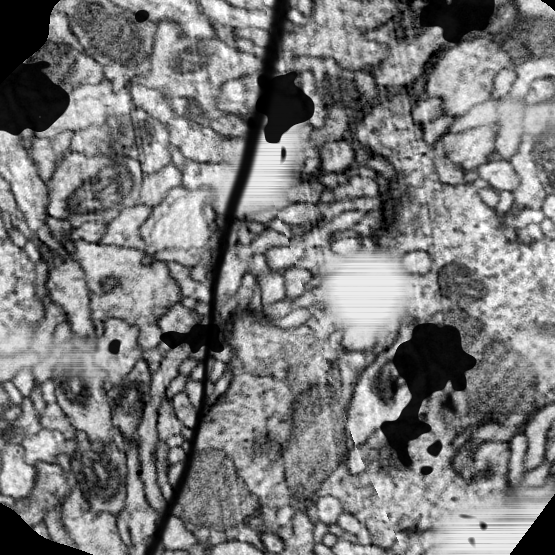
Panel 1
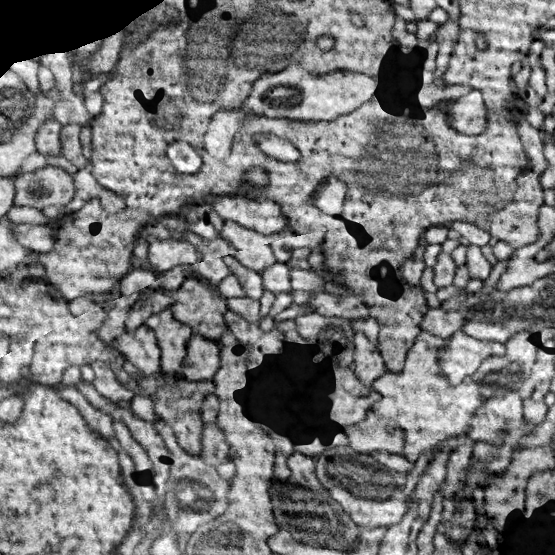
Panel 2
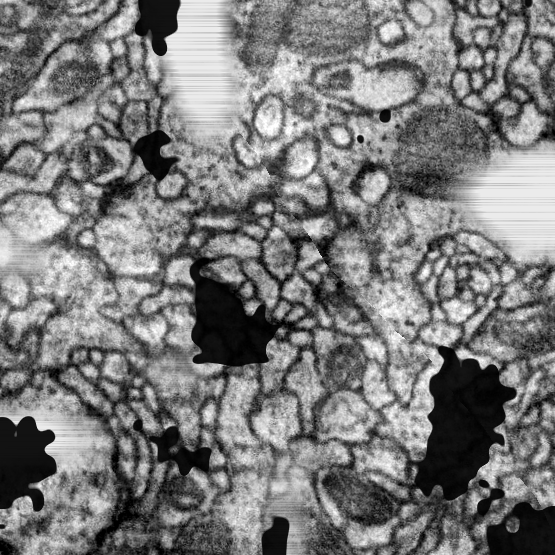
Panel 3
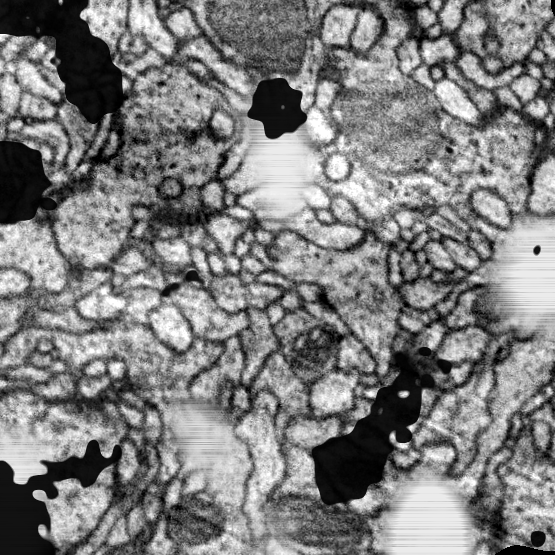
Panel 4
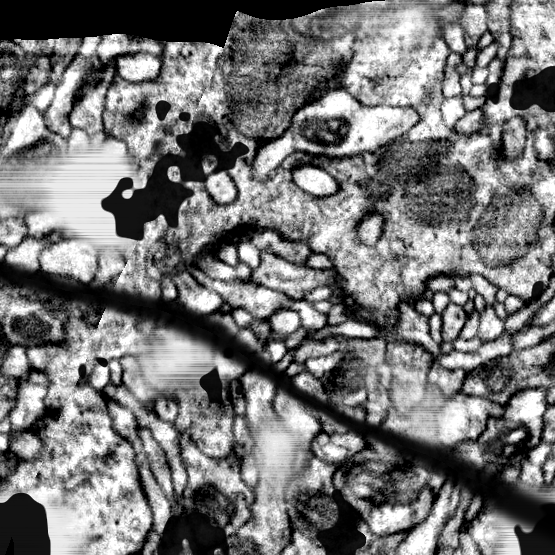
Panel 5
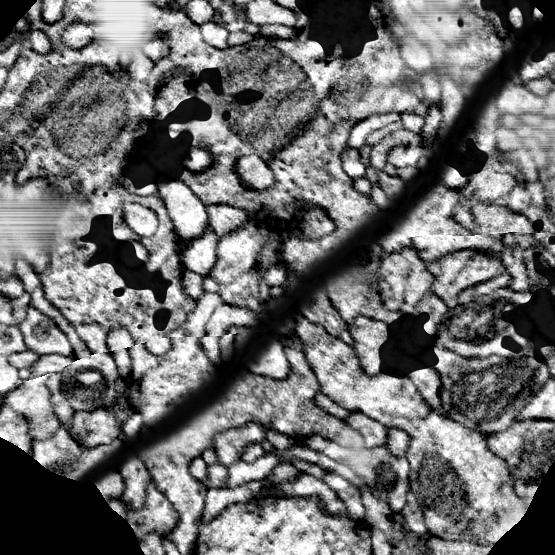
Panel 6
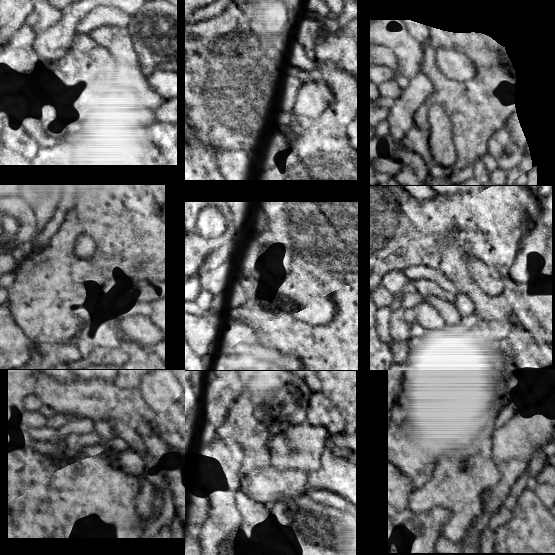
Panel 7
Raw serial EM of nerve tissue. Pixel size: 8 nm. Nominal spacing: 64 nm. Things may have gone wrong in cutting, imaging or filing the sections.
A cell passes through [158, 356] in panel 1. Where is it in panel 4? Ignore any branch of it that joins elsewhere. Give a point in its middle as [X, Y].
[414, 321]

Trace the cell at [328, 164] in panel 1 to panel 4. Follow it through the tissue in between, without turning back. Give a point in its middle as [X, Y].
[132, 261]

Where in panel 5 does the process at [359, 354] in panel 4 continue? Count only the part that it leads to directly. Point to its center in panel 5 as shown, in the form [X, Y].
[378, 400]

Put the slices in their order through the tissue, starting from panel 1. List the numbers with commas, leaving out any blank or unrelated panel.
1, 5, 2, 3, 6, 7, 4

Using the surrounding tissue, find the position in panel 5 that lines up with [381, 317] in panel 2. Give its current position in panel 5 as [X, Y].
[393, 364]

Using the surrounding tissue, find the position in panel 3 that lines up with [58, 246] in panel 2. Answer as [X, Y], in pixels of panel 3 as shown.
[110, 221]

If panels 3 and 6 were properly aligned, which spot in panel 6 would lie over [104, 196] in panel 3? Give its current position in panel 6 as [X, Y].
[126, 400]

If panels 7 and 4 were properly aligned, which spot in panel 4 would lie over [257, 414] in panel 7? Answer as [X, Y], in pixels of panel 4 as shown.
[287, 357]

